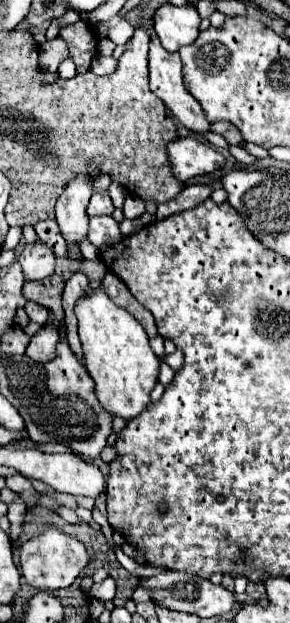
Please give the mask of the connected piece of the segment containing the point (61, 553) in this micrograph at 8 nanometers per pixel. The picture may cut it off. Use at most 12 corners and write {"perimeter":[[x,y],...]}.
{"perimeter":[[57,529],[21,545],[29,585],[69,587],[89,563],[85,545]]}

